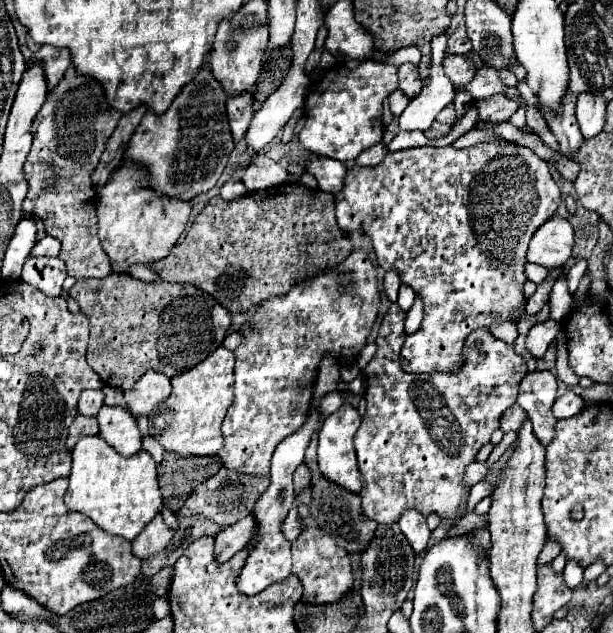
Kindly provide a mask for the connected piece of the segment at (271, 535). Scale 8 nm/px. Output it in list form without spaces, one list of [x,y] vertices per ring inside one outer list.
[[[311,410],[307,420],[309,422],[303,424],[301,430],[297,430],[297,434],[287,436],[275,448],[275,454],[273,454],[273,460],[271,460],[271,484],[269,484],[267,492],[257,500],[257,504],[251,512],[253,518],[255,518],[257,530],[255,530],[255,536],[247,544],[249,552],[247,552],[247,558],[245,558],[245,566],[241,568],[239,576],[235,578],[237,590],[245,596],[255,596],[255,594],[263,592],[269,584],[283,580],[291,574],[291,542],[283,536],[281,524],[287,518],[287,514],[293,506],[293,500],[295,500],[293,472],[303,462],[303,456],[305,456],[305,450],[309,446],[311,436],[313,436],[313,430],[317,428],[317,410]]]

